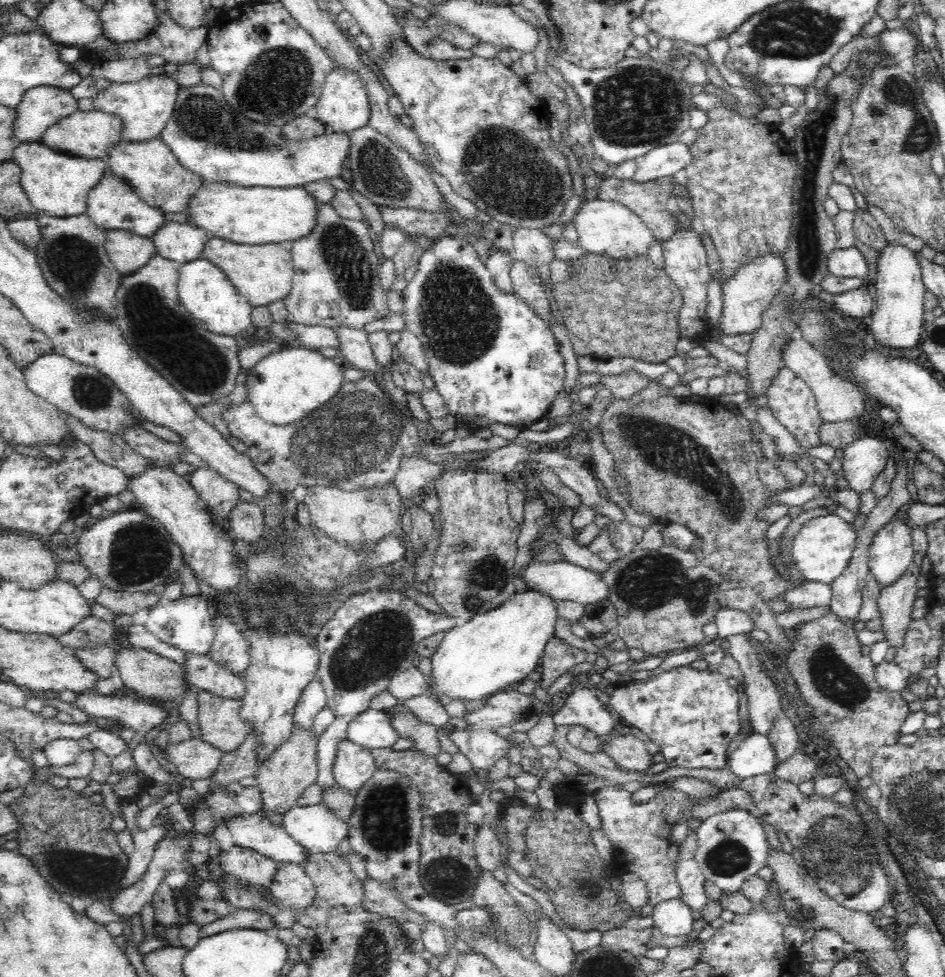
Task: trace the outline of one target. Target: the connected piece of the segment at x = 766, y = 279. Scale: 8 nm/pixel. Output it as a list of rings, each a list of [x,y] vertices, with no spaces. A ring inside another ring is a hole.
[[[764,252],[749,264],[742,265],[730,280],[722,283],[722,316],[720,316],[720,334],[742,335],[754,333],[762,324],[767,302],[774,298],[773,289],[779,290],[789,277],[789,264],[781,252]]]

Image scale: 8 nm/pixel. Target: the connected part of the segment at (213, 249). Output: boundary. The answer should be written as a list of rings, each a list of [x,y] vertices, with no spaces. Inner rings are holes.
[[[210,238],[201,257],[222,270],[239,296],[244,297],[253,307],[268,306],[285,299],[293,285],[291,250],[285,250],[279,243],[252,246],[235,244],[222,238]]]

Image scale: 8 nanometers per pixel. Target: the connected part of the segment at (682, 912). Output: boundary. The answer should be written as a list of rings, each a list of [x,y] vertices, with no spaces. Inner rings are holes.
[[[679,898],[659,902],[658,904],[655,904],[653,908],[653,926],[671,937],[684,936],[692,932],[693,929],[696,929],[700,926],[700,923],[697,923],[694,920],[692,912],[693,910]]]

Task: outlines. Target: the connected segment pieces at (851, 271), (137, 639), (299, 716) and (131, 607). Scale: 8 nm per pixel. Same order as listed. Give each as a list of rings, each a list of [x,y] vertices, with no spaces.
[[[855,246],[846,250],[836,248],[829,254],[827,272],[839,278],[867,279],[868,264]]]
[[[131,624],[128,629],[128,642],[134,648],[148,649],[164,658],[168,658],[180,665],[182,671],[185,672],[184,652],[179,652],[178,649],[168,645],[154,636],[144,625]]]
[[[320,678],[312,680],[306,686],[300,700],[298,700],[297,709],[294,710],[294,728],[302,727],[309,730],[314,723],[316,715],[322,711],[328,704],[326,691],[320,683]]]
[[[102,587],[95,603],[105,606],[116,615],[130,614],[140,609],[150,610],[156,603],[162,602],[162,594],[160,589],[149,591],[148,593],[135,593],[128,591],[115,591],[106,587]]]

